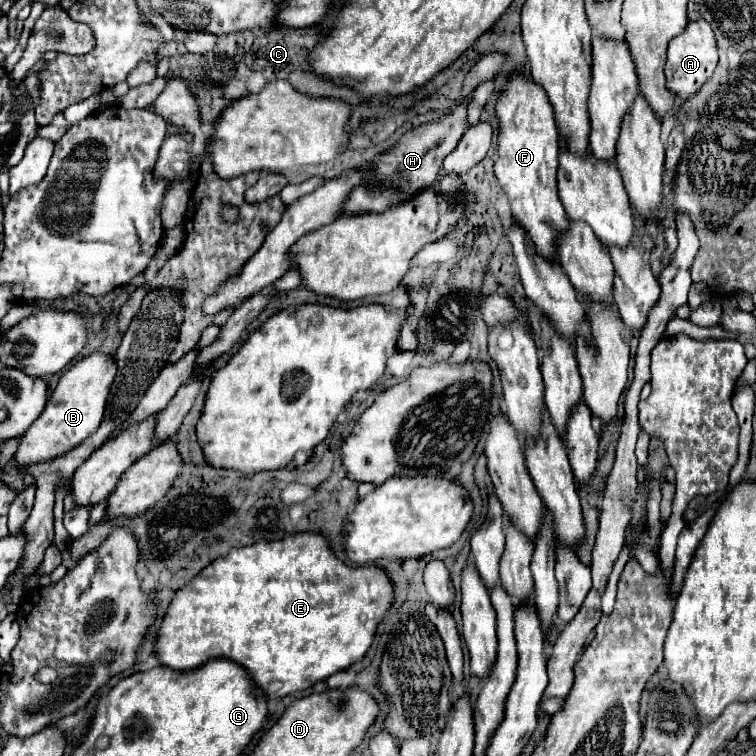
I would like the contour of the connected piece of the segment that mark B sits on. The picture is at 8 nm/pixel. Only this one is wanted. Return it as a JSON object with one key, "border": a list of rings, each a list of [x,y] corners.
{"border":[[[94,352],[88,358],[70,366],[62,374],[54,392],[50,394],[44,412],[20,436],[18,450],[14,454],[14,464],[18,468],[26,468],[32,464],[54,460],[76,448],[84,438],[88,438],[100,426],[114,376],[116,376],[114,360],[108,354],[100,354],[100,352]]]}

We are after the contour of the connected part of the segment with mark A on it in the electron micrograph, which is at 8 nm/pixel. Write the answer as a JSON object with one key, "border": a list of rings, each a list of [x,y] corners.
{"border":[[[706,20],[690,22],[686,26],[686,30],[680,36],[676,36],[668,46],[668,62],[666,62],[666,68],[664,68],[666,88],[680,102],[686,102],[712,76],[716,64],[718,64],[718,50],[716,50],[716,40],[714,40],[714,32],[712,32],[710,24]]]}

